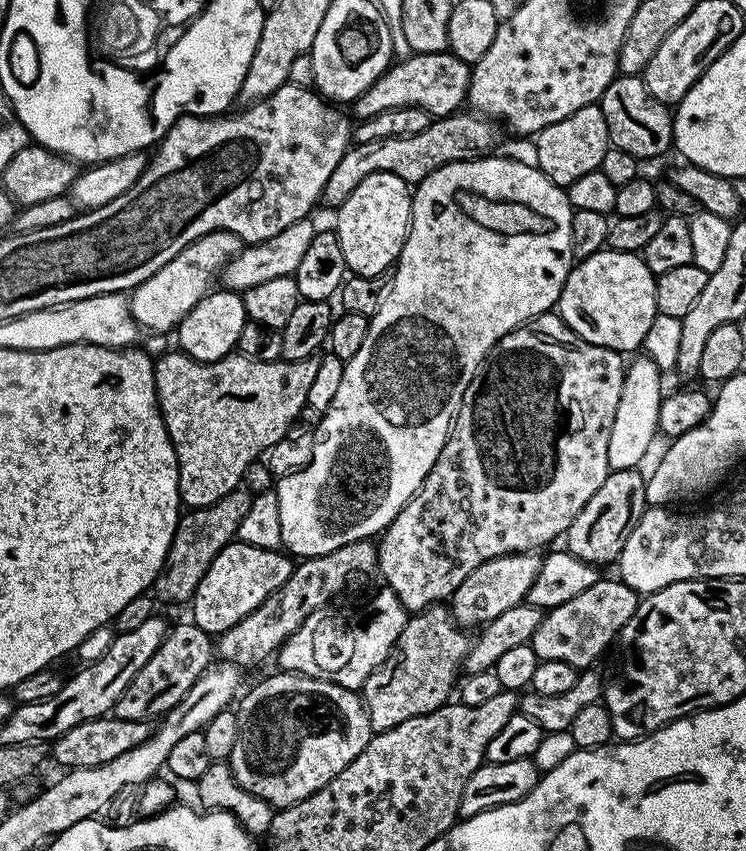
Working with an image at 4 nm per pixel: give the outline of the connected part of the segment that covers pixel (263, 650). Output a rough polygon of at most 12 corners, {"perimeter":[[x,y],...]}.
{"perimeter":[[371,539],[303,559],[216,642],[252,668],[355,572],[377,567]]}

